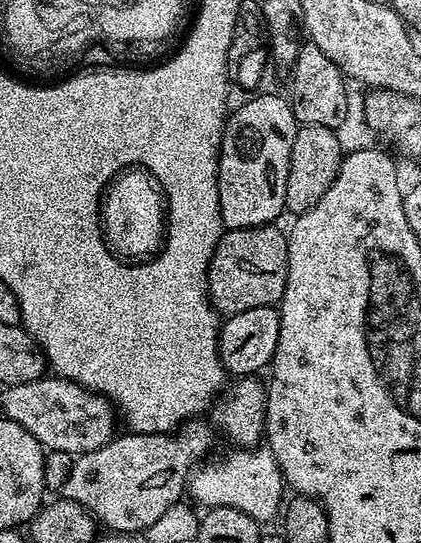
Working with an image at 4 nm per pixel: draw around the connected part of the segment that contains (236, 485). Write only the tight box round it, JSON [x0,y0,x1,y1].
[187,449,283,521]

